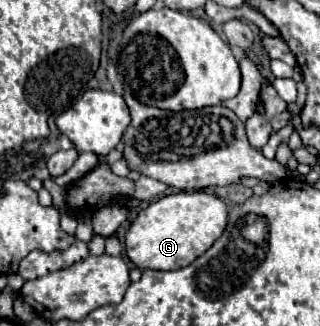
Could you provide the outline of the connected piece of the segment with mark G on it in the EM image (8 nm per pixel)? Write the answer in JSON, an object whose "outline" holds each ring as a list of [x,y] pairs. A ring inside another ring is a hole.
{"outline":[[[240,183],[214,187],[214,193],[218,197],[206,191],[172,193],[172,195],[160,197],[158,201],[142,209],[126,233],[126,255],[130,257],[130,261],[138,269],[170,271],[170,269],[182,269],[190,265],[196,257],[200,257],[206,249],[210,249],[212,243],[222,235],[228,223],[228,207],[222,199],[232,203],[244,203],[248,197],[254,195],[252,189]]]}

